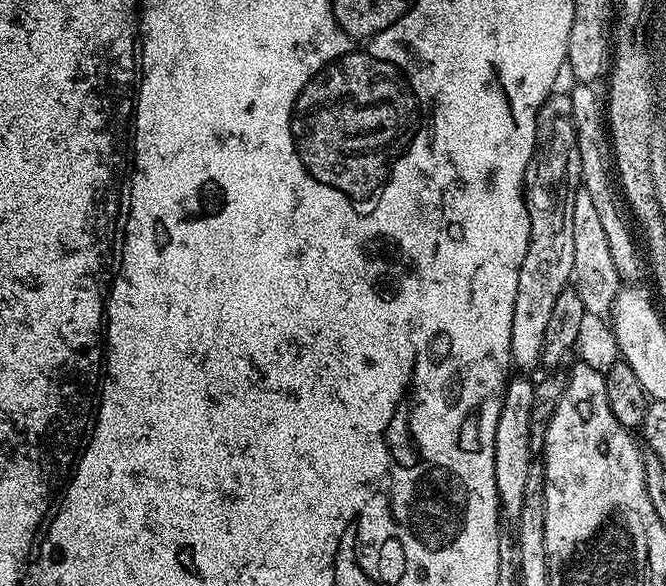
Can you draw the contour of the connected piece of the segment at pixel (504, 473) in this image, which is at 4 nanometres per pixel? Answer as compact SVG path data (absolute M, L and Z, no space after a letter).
M516 374L504 388L502 414L498 414L498 426L494 430L494 482L500 495L503 515L515 522L522 514L522 498L526 498L526 474L534 462L530 446L530 409L534 403L535 383L524 374Z

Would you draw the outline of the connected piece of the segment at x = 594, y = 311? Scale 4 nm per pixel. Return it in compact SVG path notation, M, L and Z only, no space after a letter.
M583 186L577 187L574 194L574 266L571 283L578 290L578 298L582 298L582 306L589 317L607 317L622 287L614 258L610 254L606 229L602 227L594 201Z

